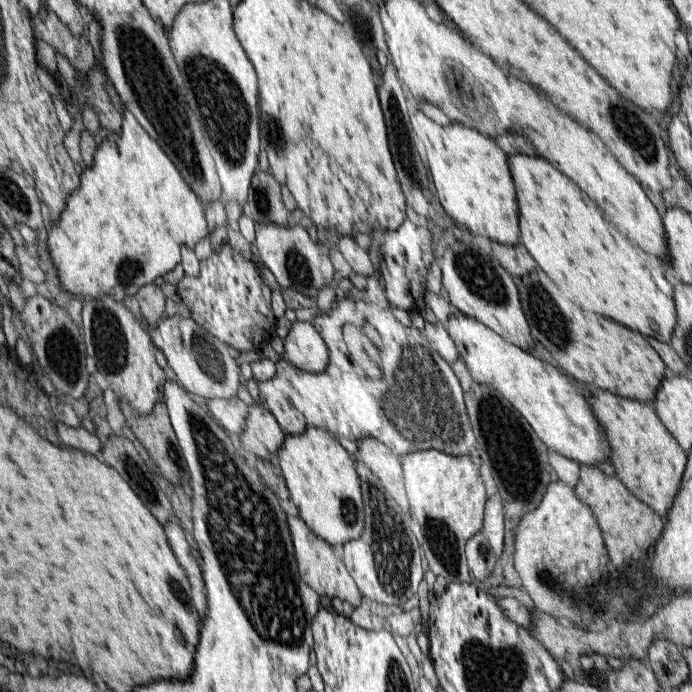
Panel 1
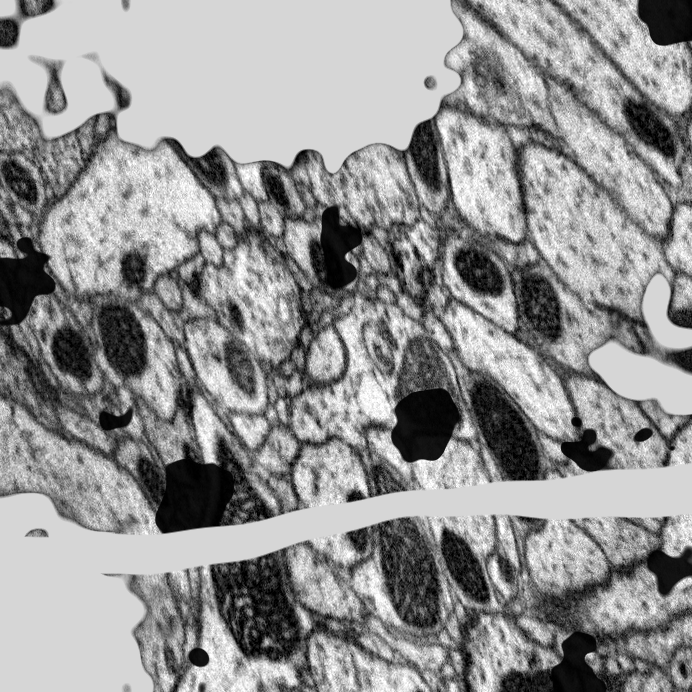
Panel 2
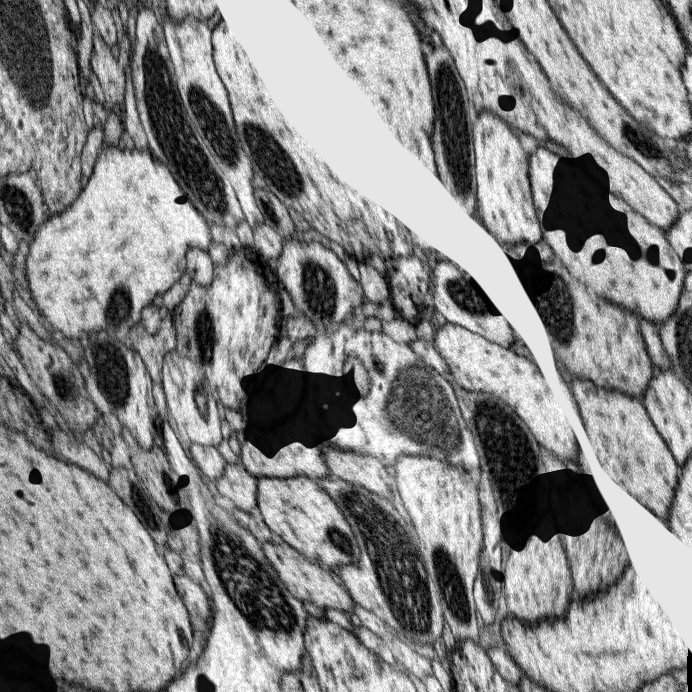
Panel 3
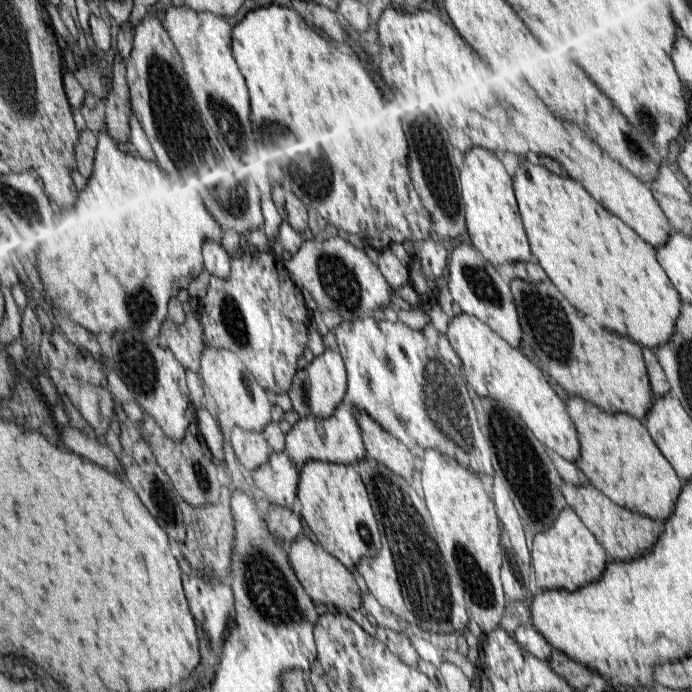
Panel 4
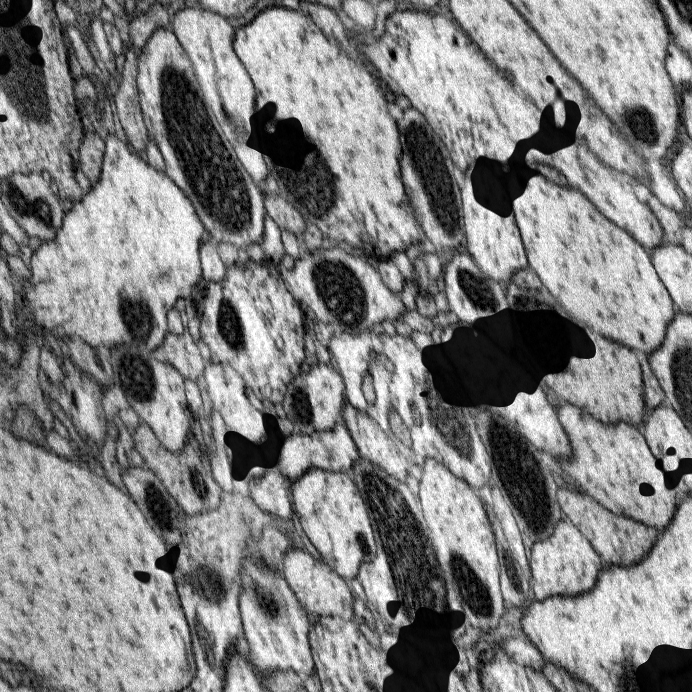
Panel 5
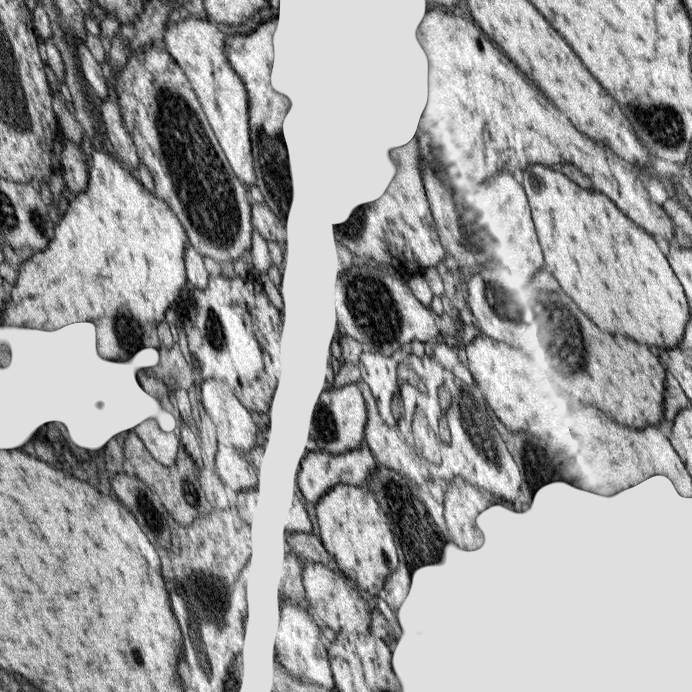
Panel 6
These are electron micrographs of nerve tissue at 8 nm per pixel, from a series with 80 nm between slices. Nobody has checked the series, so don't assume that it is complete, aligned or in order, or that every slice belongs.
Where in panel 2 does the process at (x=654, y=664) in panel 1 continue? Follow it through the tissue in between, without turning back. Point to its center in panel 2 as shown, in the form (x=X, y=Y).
(x=689, y=666)

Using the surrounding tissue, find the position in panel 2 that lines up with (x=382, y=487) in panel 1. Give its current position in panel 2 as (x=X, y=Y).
(x=390, y=472)

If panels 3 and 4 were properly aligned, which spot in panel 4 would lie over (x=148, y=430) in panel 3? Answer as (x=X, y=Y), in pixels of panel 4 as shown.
(x=177, y=412)

